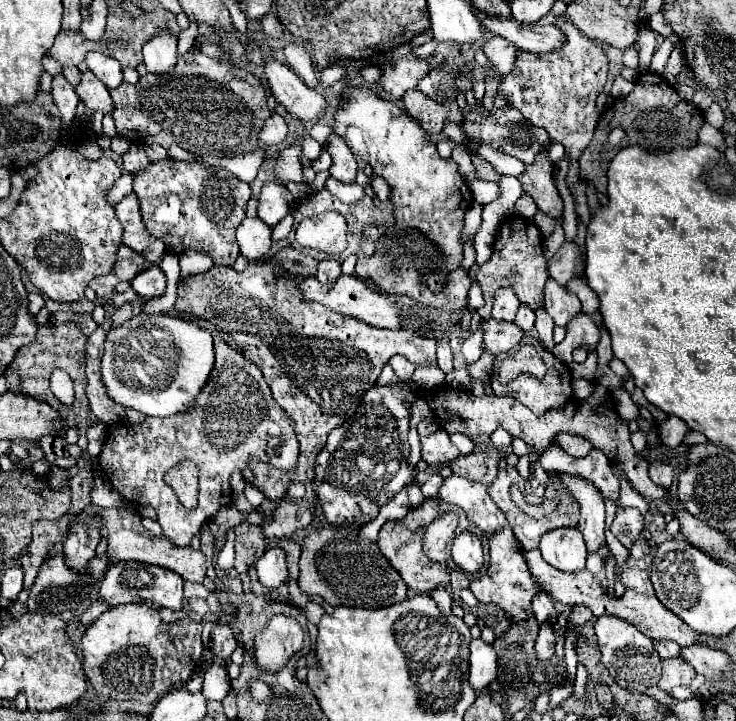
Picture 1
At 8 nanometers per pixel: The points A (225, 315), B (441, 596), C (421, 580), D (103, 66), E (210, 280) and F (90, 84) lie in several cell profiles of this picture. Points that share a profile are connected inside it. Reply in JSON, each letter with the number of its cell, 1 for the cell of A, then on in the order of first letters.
{"A":1,"B":2,"C":3,"D":4,"E":1,"F":5}

